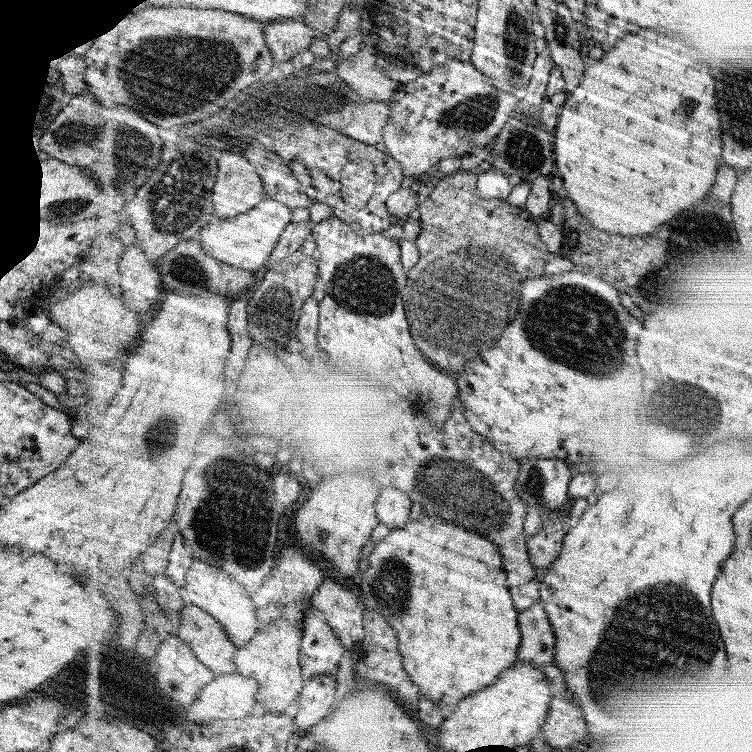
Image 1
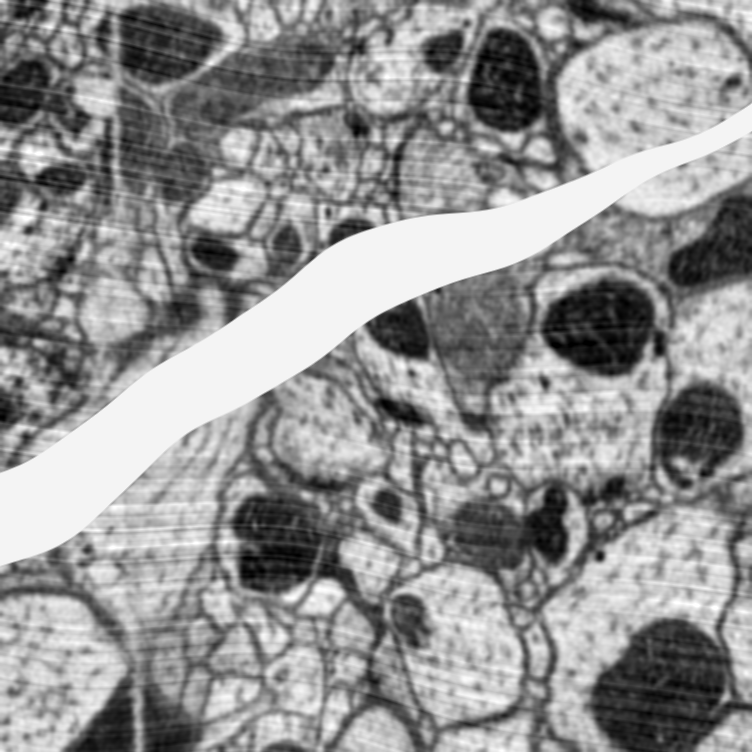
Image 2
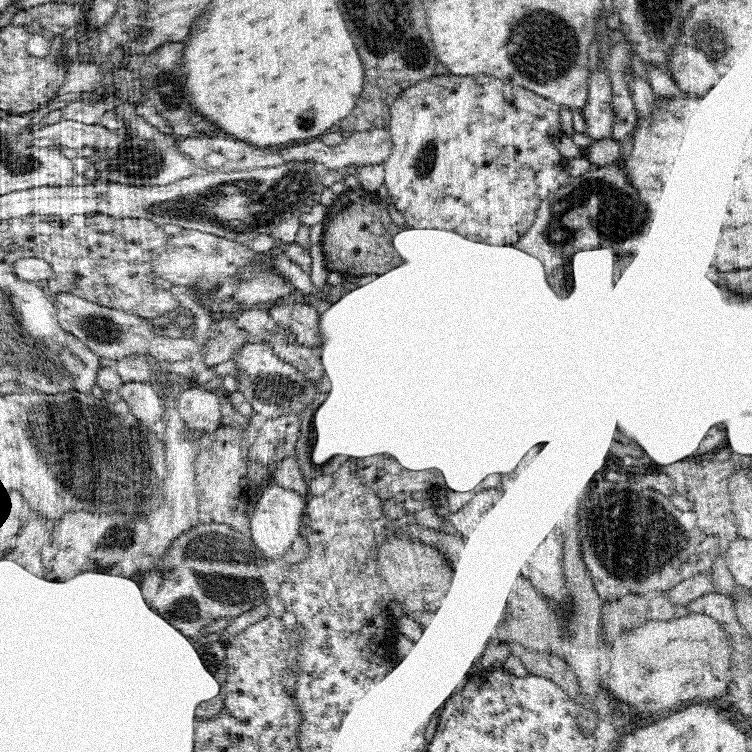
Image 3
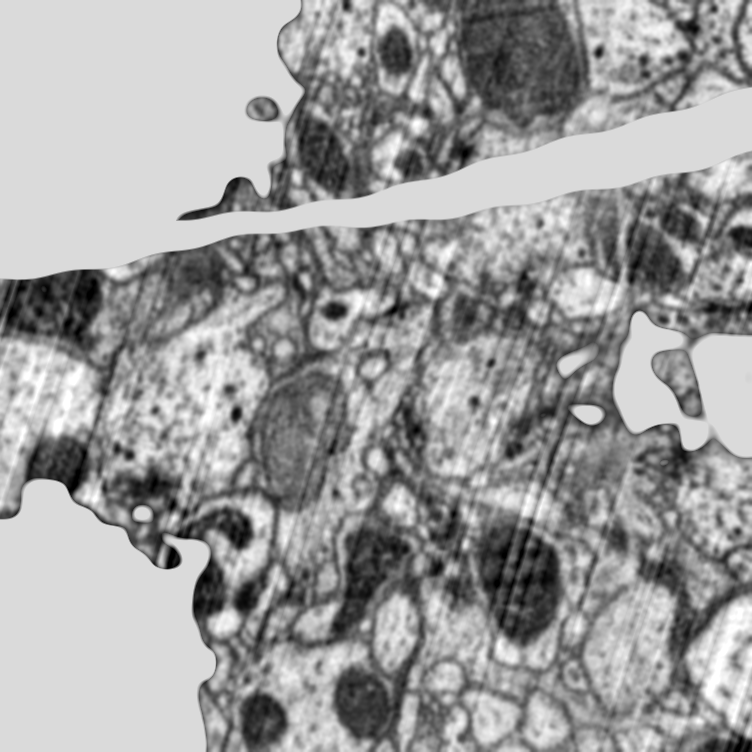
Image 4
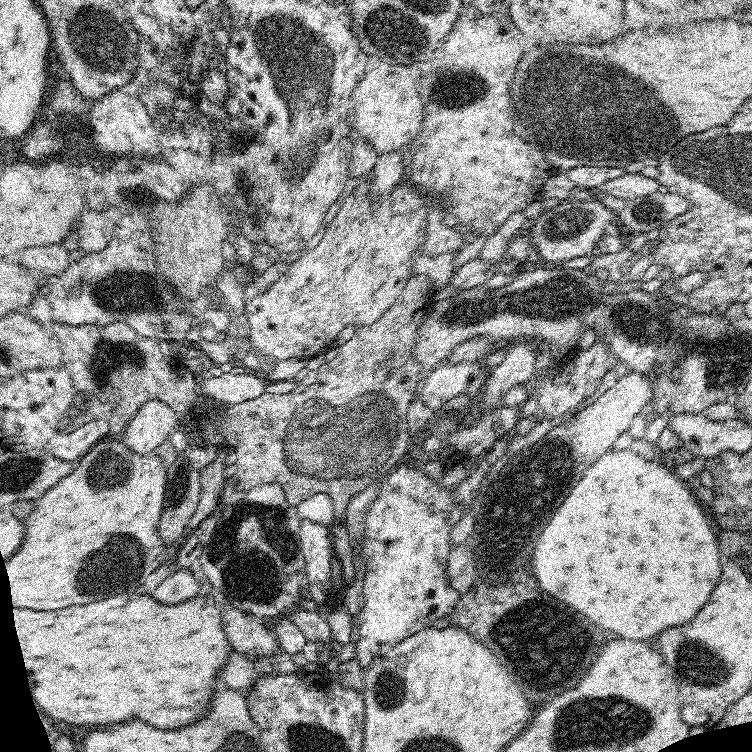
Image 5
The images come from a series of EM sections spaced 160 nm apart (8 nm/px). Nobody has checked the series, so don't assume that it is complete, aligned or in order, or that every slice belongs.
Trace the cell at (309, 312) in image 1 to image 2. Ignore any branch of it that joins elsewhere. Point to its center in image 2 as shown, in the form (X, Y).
(329, 440)

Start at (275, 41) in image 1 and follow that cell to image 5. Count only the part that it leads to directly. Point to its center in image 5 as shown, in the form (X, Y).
(589, 178)

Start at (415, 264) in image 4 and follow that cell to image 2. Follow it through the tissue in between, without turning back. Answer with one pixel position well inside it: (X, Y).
(321, 153)

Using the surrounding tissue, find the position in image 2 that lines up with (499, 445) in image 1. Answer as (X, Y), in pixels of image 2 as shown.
(530, 477)

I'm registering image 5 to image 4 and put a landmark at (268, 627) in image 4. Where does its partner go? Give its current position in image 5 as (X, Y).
(201, 522)

